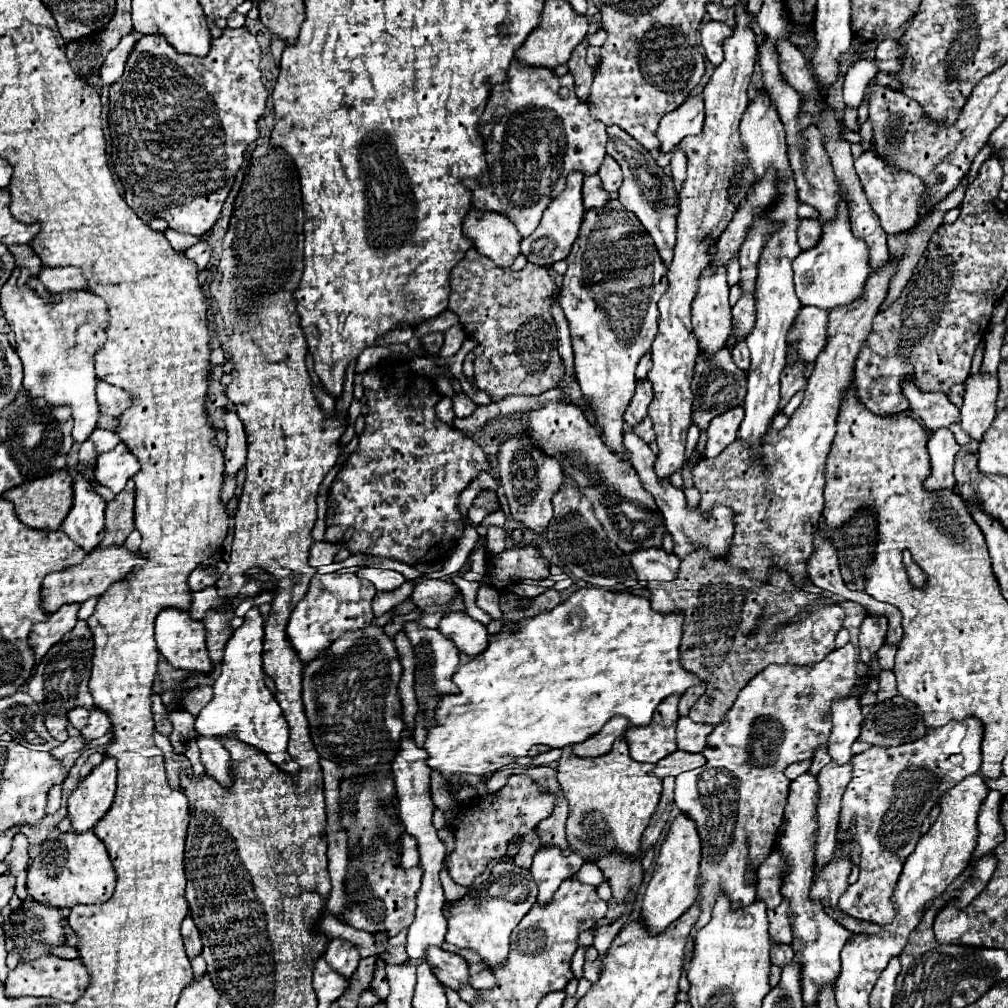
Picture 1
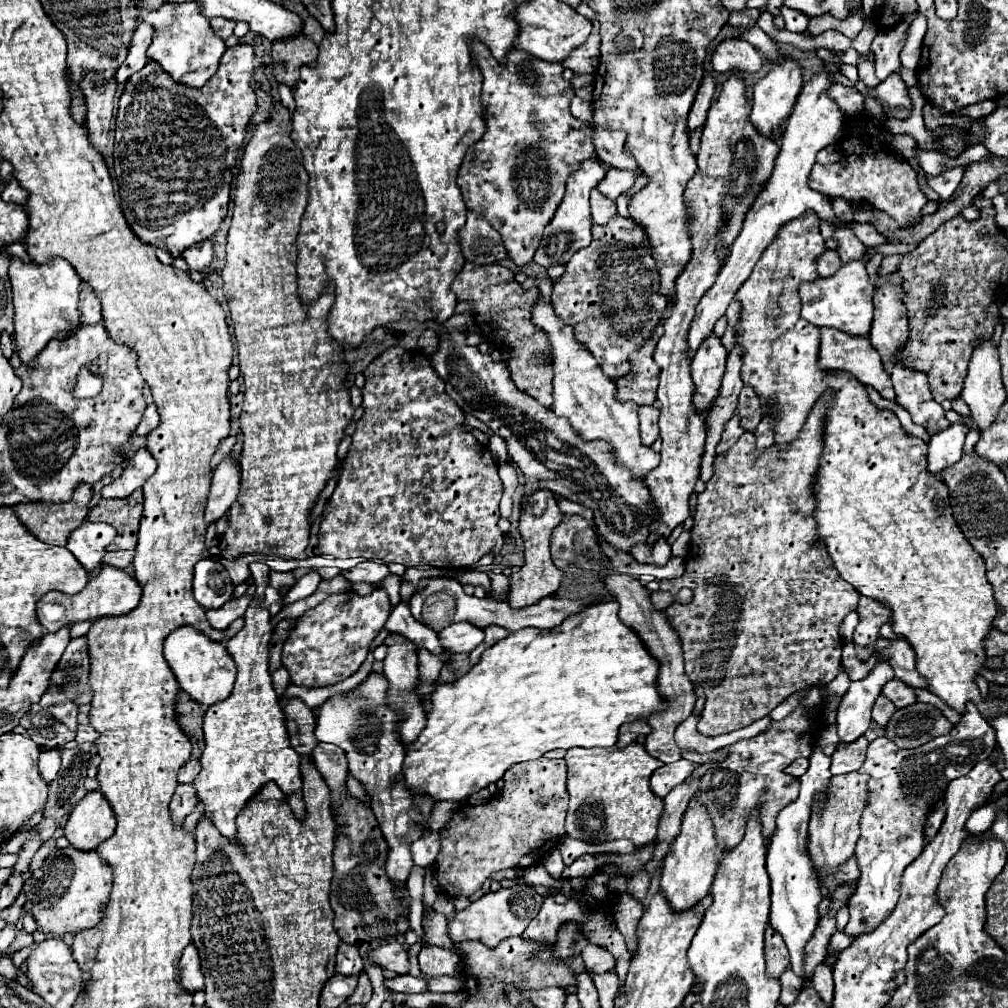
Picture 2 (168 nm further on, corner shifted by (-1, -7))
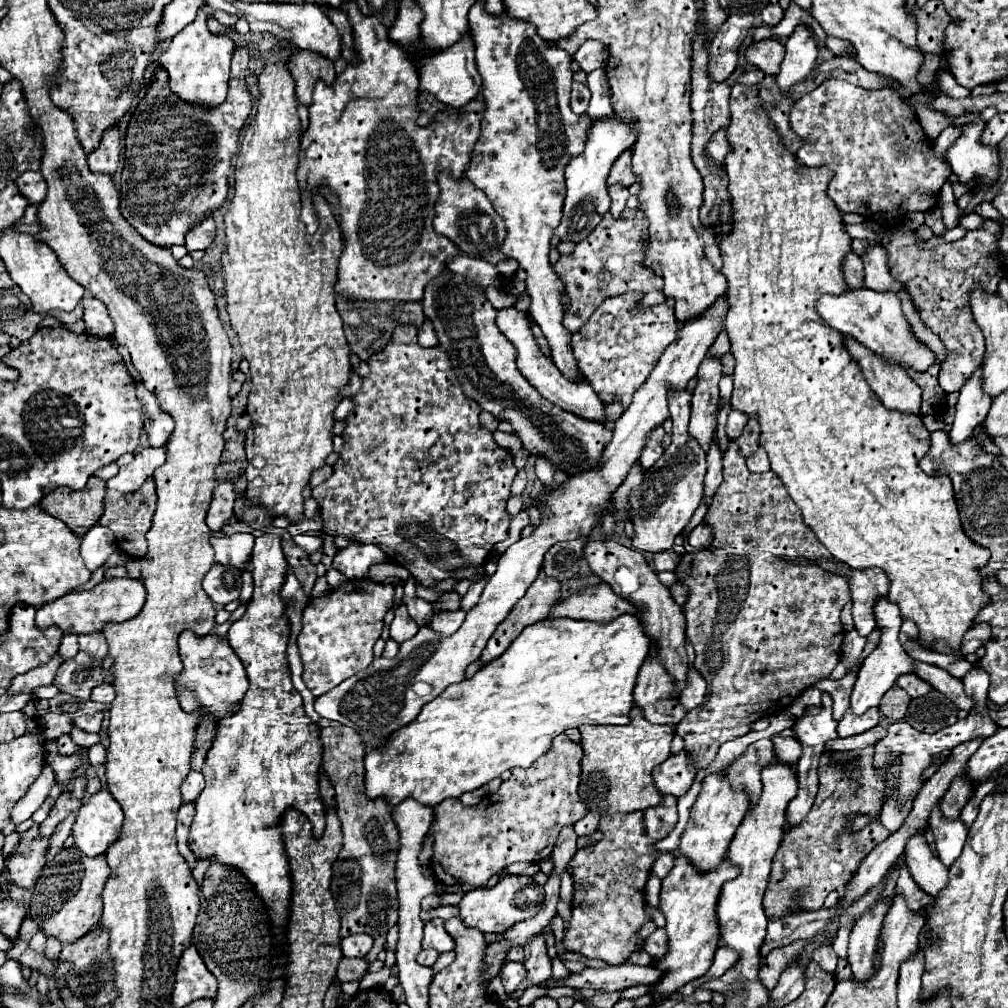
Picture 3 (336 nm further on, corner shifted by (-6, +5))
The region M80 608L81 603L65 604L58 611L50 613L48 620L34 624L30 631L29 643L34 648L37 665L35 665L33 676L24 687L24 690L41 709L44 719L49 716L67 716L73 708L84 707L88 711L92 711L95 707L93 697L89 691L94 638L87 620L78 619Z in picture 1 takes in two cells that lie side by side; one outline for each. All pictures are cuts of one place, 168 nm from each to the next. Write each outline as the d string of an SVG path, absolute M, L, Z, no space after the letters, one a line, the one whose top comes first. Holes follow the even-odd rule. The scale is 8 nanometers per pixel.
M81 603L65 604L50 613L48 620L37 622L30 631L29 643L34 648L36 662L40 662L50 647L59 642L64 634L74 628Z
M79 619L76 622L74 628L51 646L40 662L35 665L33 676L24 687L41 709L44 719L49 716L67 716L73 708L84 707L92 711L95 707L89 691L94 638L87 620Z

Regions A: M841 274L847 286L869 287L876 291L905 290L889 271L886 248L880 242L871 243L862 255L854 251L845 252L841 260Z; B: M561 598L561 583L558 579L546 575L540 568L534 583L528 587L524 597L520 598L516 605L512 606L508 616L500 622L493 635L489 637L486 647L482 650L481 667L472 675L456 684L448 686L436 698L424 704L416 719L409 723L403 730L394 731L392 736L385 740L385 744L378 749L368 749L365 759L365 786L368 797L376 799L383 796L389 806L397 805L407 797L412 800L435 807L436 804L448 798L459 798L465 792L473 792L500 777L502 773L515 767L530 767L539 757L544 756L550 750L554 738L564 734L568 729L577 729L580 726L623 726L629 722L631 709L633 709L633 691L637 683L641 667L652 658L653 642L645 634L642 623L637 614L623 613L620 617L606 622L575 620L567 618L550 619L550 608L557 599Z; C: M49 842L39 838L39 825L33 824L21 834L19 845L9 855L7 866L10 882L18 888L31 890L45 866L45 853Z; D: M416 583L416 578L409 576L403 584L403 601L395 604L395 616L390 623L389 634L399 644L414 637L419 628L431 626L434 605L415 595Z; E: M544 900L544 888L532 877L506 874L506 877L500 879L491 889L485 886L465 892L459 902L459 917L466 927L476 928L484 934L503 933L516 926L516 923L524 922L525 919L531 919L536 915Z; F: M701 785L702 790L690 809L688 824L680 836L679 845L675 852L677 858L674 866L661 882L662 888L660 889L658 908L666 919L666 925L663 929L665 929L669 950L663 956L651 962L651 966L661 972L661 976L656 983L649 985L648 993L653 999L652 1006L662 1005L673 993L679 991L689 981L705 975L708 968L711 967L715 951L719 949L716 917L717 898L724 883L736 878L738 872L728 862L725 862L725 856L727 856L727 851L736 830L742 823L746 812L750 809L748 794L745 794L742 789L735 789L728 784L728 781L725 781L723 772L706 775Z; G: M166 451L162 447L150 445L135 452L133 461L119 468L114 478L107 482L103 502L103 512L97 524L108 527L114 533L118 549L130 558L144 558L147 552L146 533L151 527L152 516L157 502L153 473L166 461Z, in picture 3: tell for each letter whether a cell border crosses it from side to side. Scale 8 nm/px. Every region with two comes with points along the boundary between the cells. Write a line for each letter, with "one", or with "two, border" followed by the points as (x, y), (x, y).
A: two, border (860, 256), (863, 266), (864, 285)
B: two, border (547, 618), (527, 624), (499, 655), (496, 655), (481, 666)
C: one
D: two, border (402, 601), (408, 616), (419, 627)
E: one
F: two, border (677, 856), (683, 856), (691, 866), (707, 872), (724, 861)
G: two, border (152, 476), (137, 489), (130, 492), (120, 492), (107, 488)

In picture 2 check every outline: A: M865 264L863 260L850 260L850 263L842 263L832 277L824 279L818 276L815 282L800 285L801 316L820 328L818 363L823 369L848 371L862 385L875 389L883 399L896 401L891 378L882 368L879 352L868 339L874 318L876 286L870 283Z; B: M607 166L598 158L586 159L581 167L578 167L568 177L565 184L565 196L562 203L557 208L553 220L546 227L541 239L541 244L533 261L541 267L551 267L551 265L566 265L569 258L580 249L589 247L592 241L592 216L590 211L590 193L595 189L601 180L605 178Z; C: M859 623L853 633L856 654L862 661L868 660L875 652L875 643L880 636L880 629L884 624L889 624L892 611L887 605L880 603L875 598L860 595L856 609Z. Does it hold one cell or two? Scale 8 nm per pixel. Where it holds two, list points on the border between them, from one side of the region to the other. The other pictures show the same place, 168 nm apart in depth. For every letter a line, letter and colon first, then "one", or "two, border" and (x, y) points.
A: two, border (820, 328), (834, 328), (852, 336), (867, 338)
B: one
C: one

